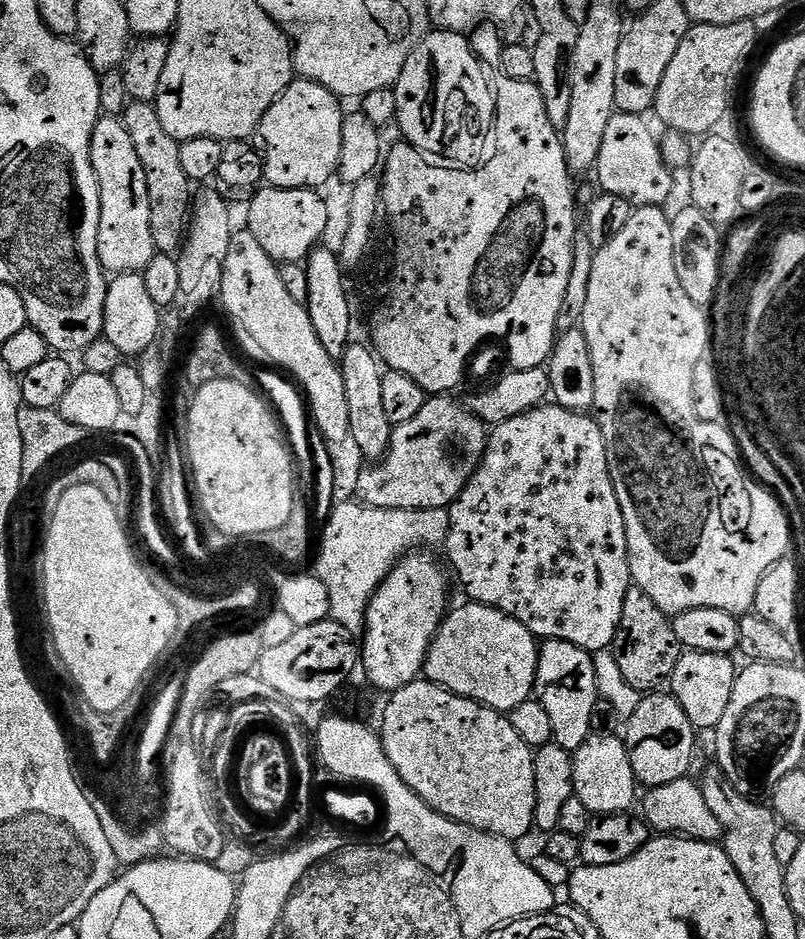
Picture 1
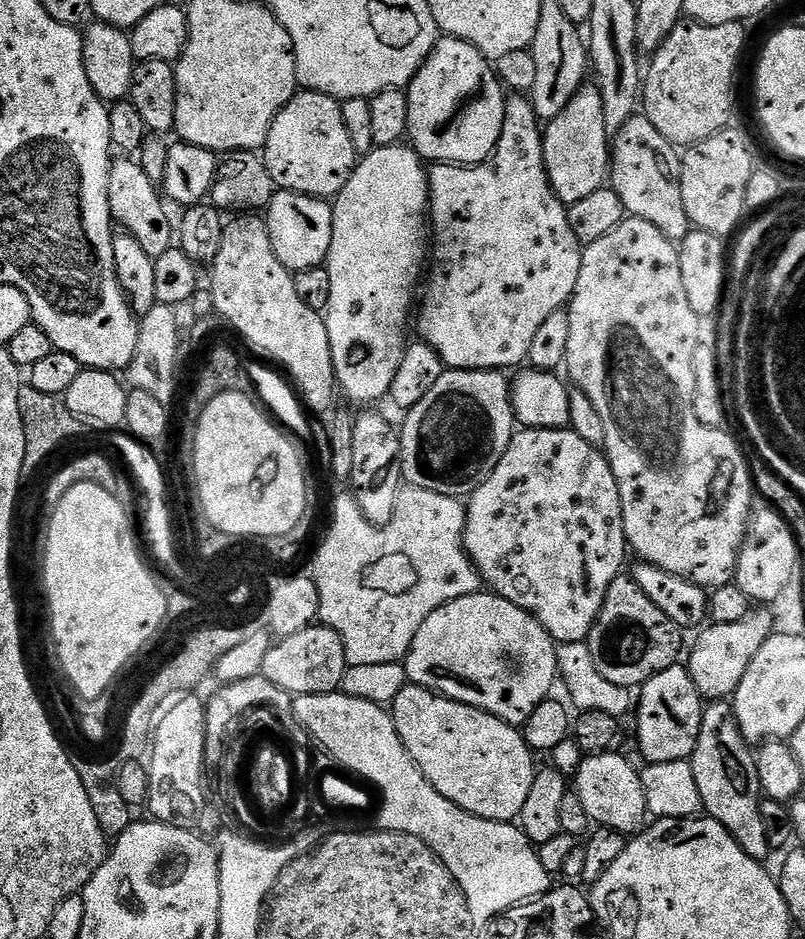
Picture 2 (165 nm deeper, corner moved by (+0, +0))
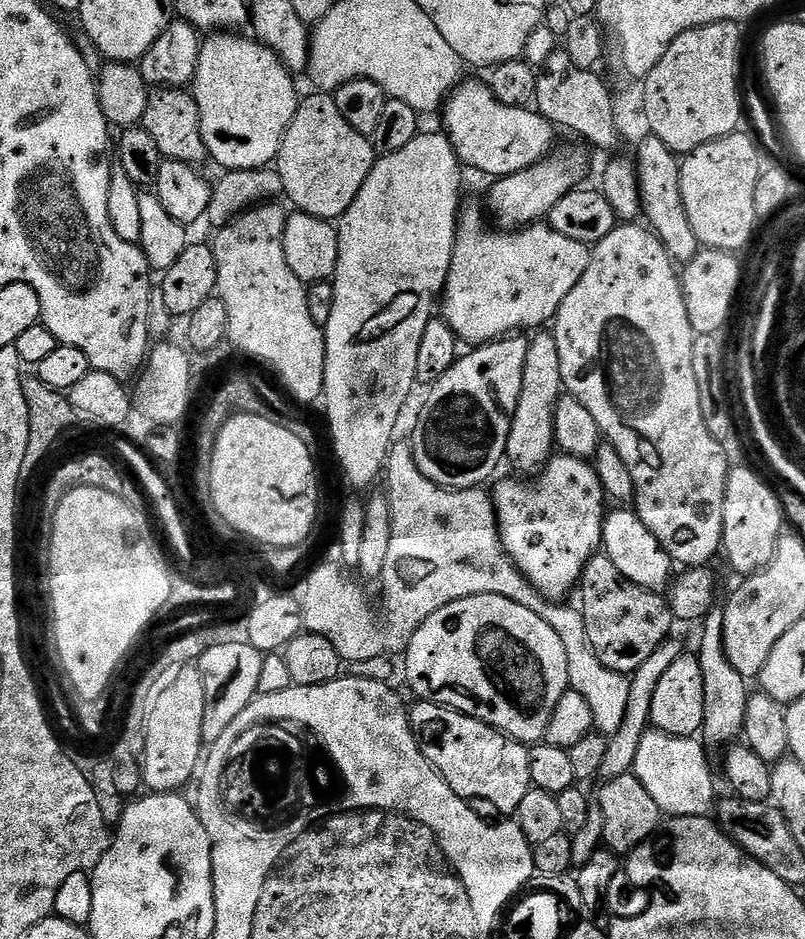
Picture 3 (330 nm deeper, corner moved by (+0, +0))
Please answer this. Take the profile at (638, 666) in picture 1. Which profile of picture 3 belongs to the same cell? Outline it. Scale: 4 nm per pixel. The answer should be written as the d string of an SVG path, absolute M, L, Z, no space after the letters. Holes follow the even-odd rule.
M597 554L590 558L590 562L584 567L584 573L580 576L578 596L579 592L578 607L586 622L586 638L590 638L594 654L598 654L600 661L610 670L625 674L636 672L638 666L642 666L642 662L646 662L646 658L650 658L650 654L654 654L654 650L658 650L658 646L673 635L674 617L667 599L661 593L634 586L634 582L624 577L606 555Z

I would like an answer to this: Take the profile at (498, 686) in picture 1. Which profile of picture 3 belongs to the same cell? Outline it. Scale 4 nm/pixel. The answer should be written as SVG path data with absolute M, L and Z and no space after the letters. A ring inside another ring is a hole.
M478 594L470 598L462 598L458 602L450 602L450 606L442 606L442 610L434 610L426 622L418 626L414 638L410 638L408 649L402 654L404 660L404 676L412 687L412 692L421 701L429 704L441 704L444 708L452 708L467 716L473 716L476 720L486 722L491 728L497 728L504 736L525 746L536 746L541 743L546 734L546 726L550 726L550 714L554 714L554 706L558 706L558 698L569 691L568 687L568 659L566 658L566 646L562 646L562 638L554 634L551 626L542 619L534 610L526 610L518 602L510 602L510 598L502 598L498 594Z

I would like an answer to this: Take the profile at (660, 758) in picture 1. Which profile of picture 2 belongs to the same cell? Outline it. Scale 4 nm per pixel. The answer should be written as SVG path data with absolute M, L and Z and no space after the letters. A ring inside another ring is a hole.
M677 662L662 670L662 674L654 674L654 678L646 681L639 689L638 703L634 708L636 740L640 743L640 752L645 756L645 761L648 764L661 764L688 760L698 742L705 707L700 691L694 686L694 678L690 678L683 663Z

